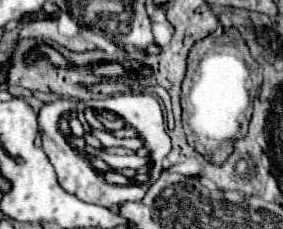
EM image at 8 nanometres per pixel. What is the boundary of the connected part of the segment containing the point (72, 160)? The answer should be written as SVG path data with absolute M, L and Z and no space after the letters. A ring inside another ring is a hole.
M60 98L60 100L54 100L54 102L48 102L40 108L38 112L38 126L40 126L40 138L42 138L42 148L46 152L46 156L50 158L56 174L58 174L58 182L60 186L78 196L80 200L84 202L92 202L92 204L100 204L100 206L114 206L114 204L120 204L120 202L138 202L140 198L144 198L148 186L150 186L150 180L144 182L144 184L128 184L128 186L118 186L118 184L108 184L100 172L96 172L90 164L90 160L86 160L84 156L80 156L78 152L74 152L70 148L70 144L66 142L66 138L62 136L62 132L58 130L58 120L62 118L62 114L70 114L72 110L80 110L82 104L76 102L76 100L66 100L66 98Z

